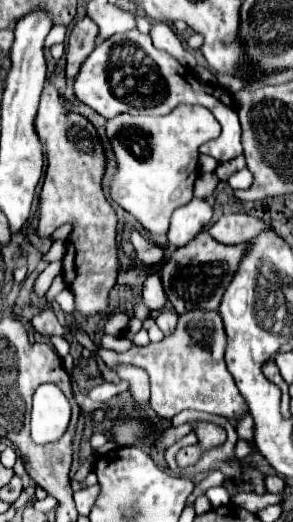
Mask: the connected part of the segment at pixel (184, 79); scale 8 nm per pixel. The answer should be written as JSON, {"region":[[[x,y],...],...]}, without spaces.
{"region":[[[137,28],[121,32],[121,34],[113,34],[107,40],[97,42],[95,50],[81,64],[73,82],[73,90],[75,90],[77,102],[91,106],[107,120],[121,112],[159,116],[159,114],[169,114],[181,102],[201,104],[213,112],[223,132],[219,138],[205,142],[199,152],[213,156],[217,162],[227,162],[243,154],[241,126],[239,126],[233,96],[221,86],[209,88],[201,84],[193,72],[189,72],[169,54],[159,52],[151,44],[151,36],[141,34]]]}

